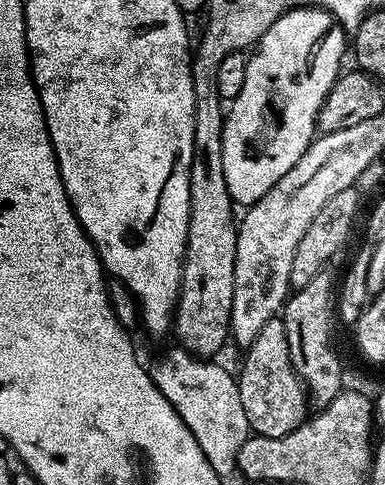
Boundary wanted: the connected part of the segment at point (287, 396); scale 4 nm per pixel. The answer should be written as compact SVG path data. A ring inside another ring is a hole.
M280 316L263 326L255 343L244 350L241 373L236 374L239 399L243 399L243 411L247 415L250 430L259 437L291 435L295 427L307 420L311 409L305 384L299 379L291 363L291 347L287 347L287 327Z

